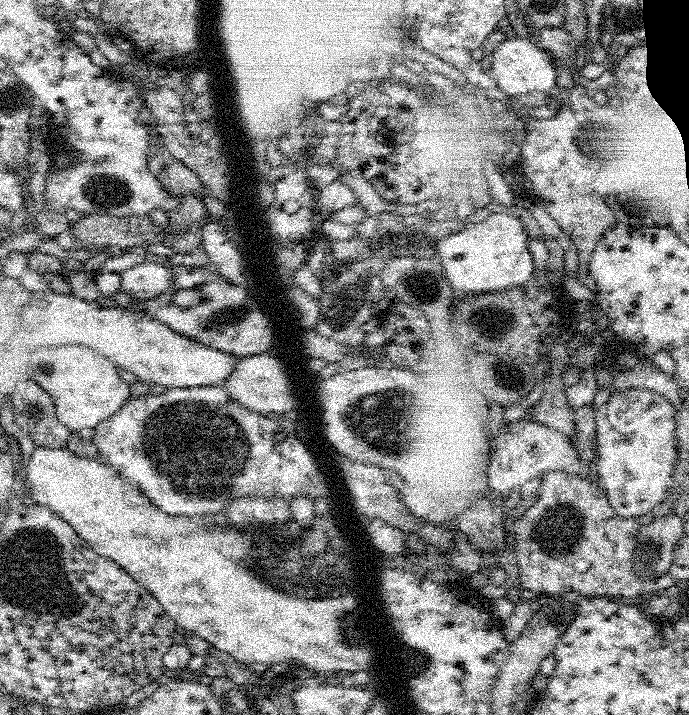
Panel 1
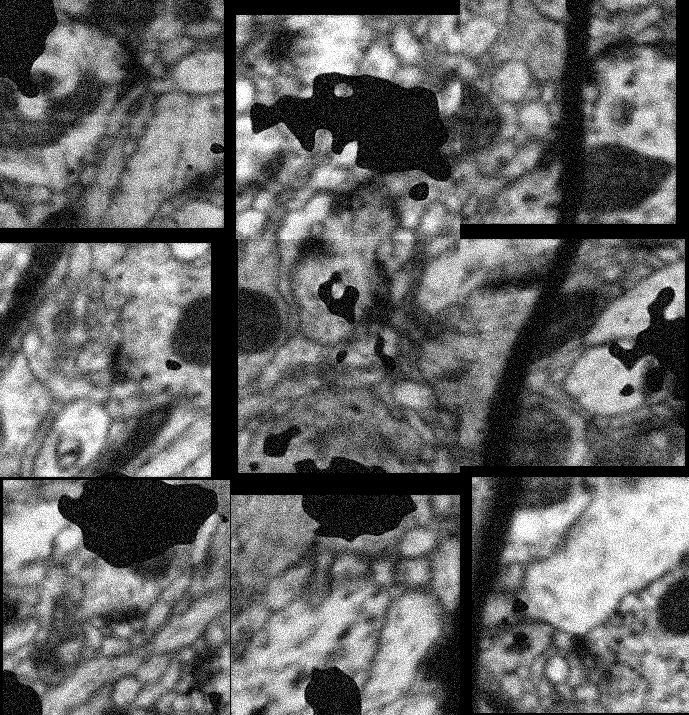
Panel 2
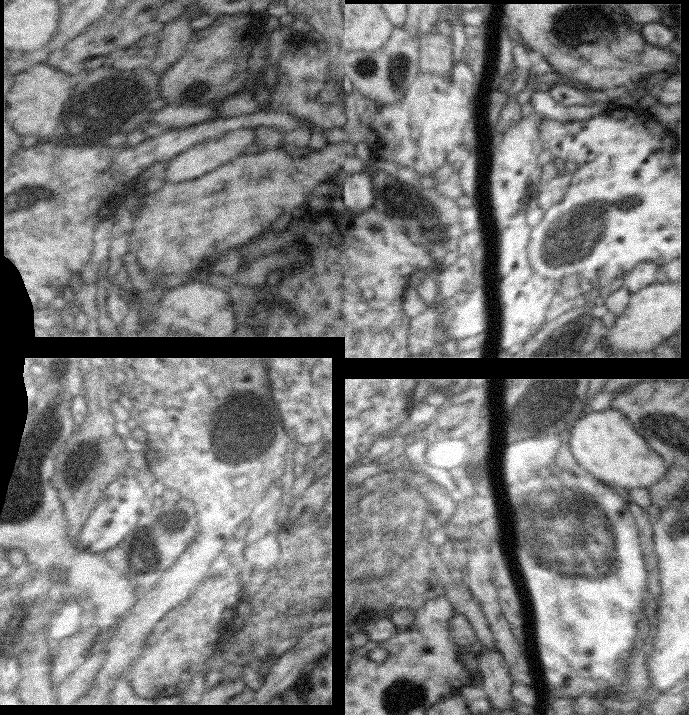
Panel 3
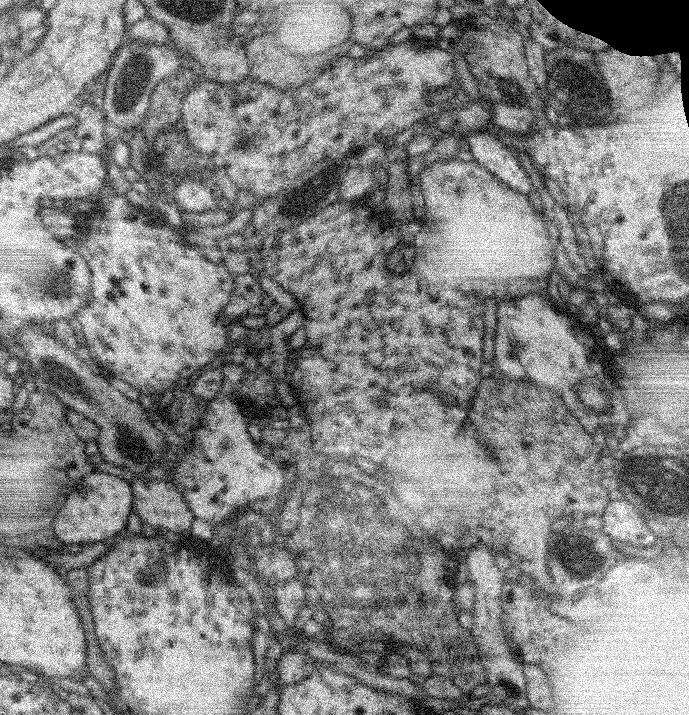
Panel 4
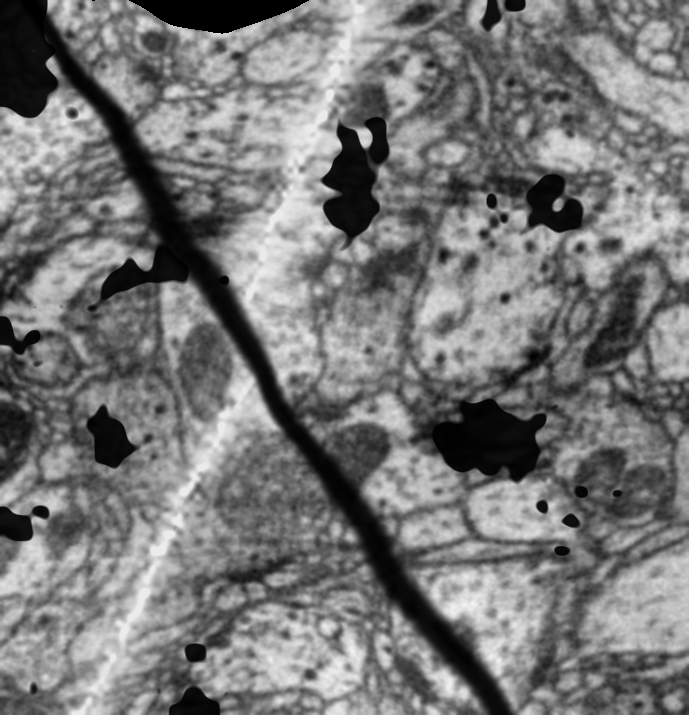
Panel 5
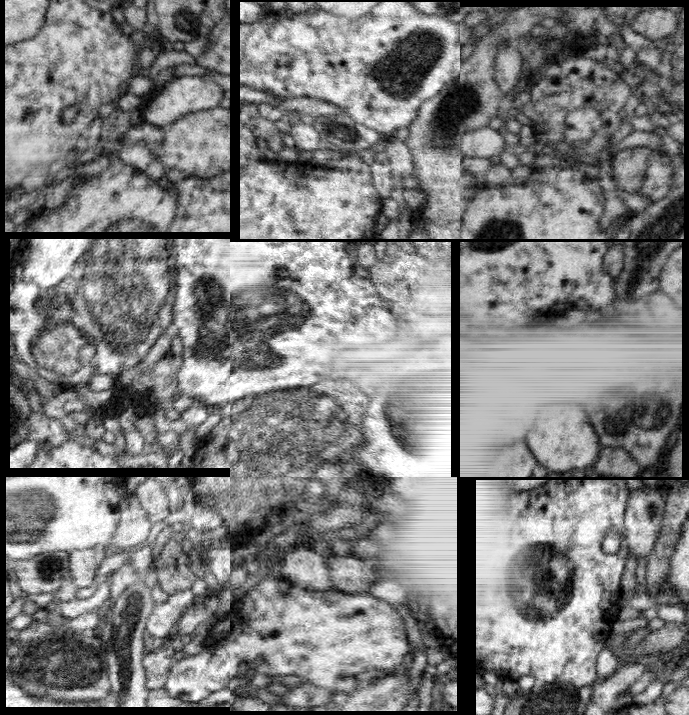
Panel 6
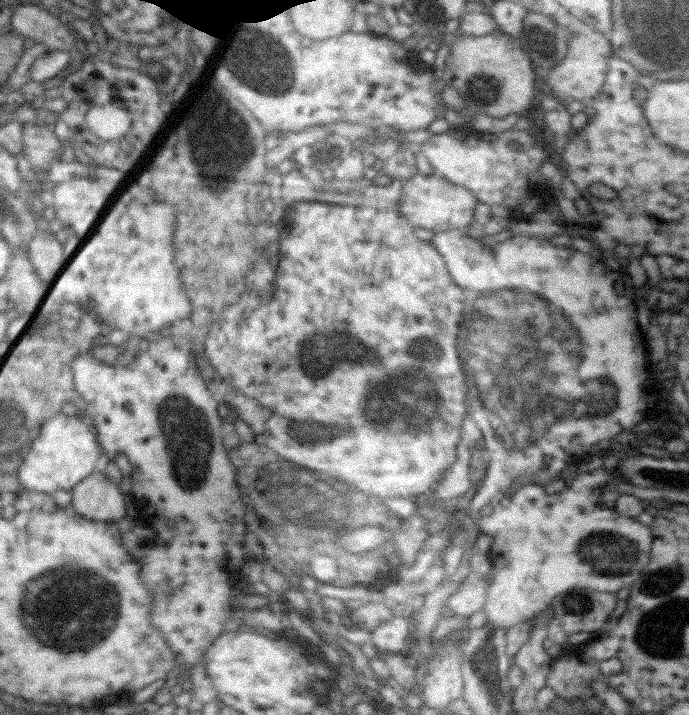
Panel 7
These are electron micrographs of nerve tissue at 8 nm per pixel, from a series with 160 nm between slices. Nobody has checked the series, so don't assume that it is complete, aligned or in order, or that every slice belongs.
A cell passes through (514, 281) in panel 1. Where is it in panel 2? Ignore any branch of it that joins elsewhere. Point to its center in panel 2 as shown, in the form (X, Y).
(201, 222)

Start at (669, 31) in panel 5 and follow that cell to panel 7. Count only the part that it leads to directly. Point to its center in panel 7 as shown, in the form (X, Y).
(31, 22)

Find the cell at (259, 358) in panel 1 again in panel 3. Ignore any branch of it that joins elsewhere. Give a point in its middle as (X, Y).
(520, 461)

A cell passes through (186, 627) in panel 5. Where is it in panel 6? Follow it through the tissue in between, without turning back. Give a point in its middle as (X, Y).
(164, 619)

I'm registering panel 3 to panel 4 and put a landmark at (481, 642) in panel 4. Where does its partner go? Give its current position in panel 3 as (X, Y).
(263, 610)

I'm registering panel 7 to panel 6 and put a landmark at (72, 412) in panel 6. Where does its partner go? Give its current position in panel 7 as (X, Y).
(573, 468)

